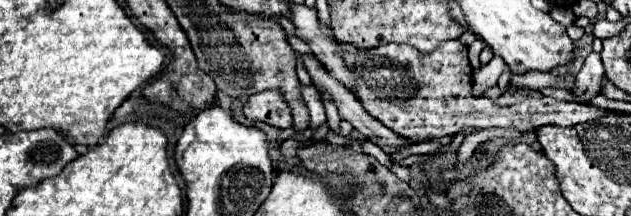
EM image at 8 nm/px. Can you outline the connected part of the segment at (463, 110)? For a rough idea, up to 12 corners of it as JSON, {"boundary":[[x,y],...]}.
{"boundary":[[337,44],[363,108],[409,142],[611,112],[473,98],[467,46]]}

